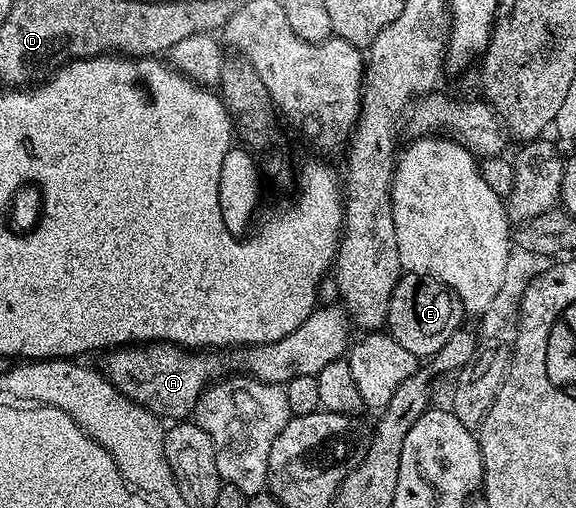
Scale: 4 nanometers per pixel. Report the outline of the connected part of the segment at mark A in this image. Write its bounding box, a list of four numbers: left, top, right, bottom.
[101,304,352,419]

